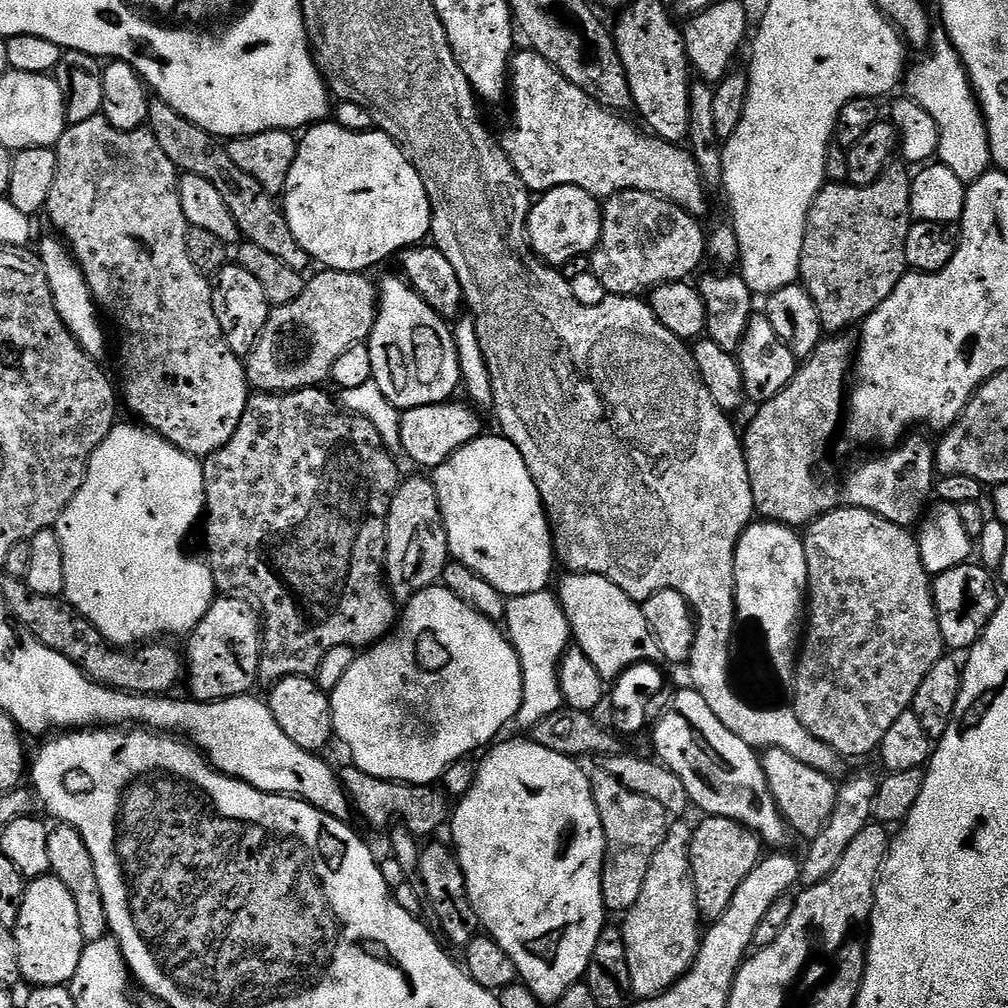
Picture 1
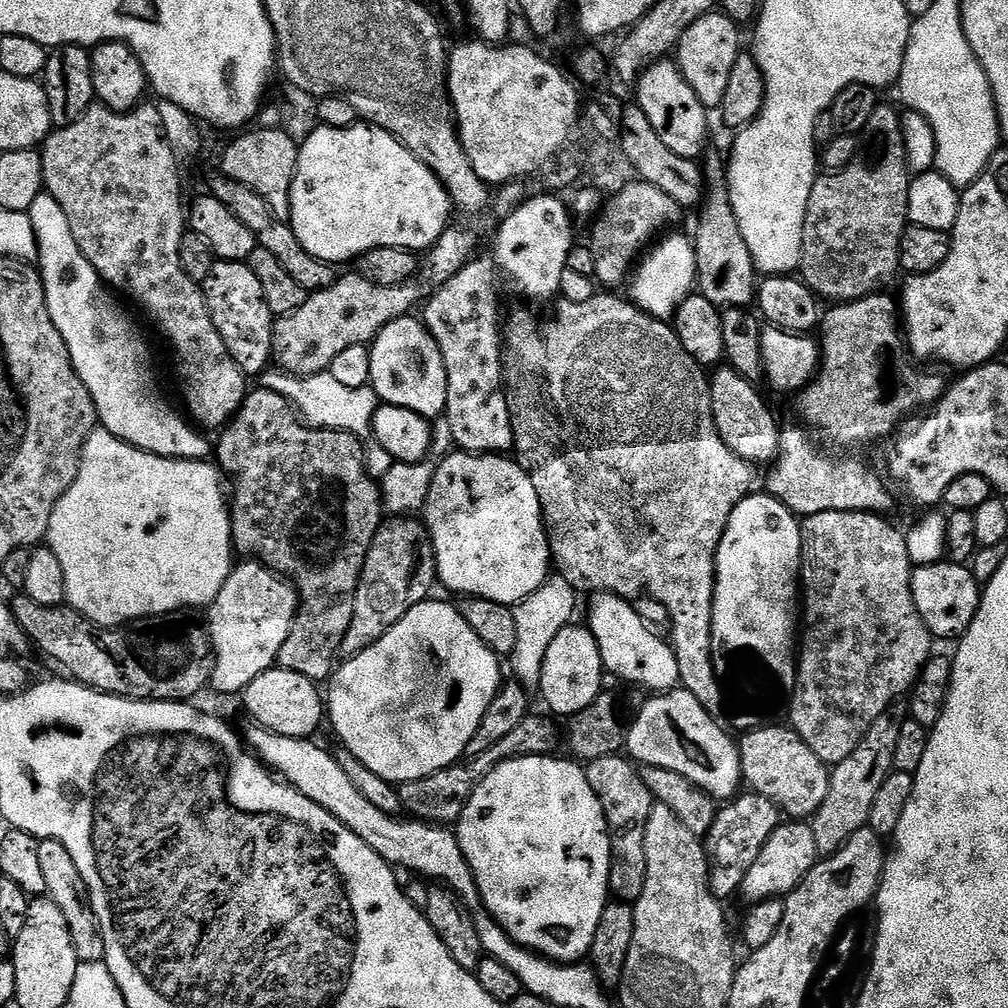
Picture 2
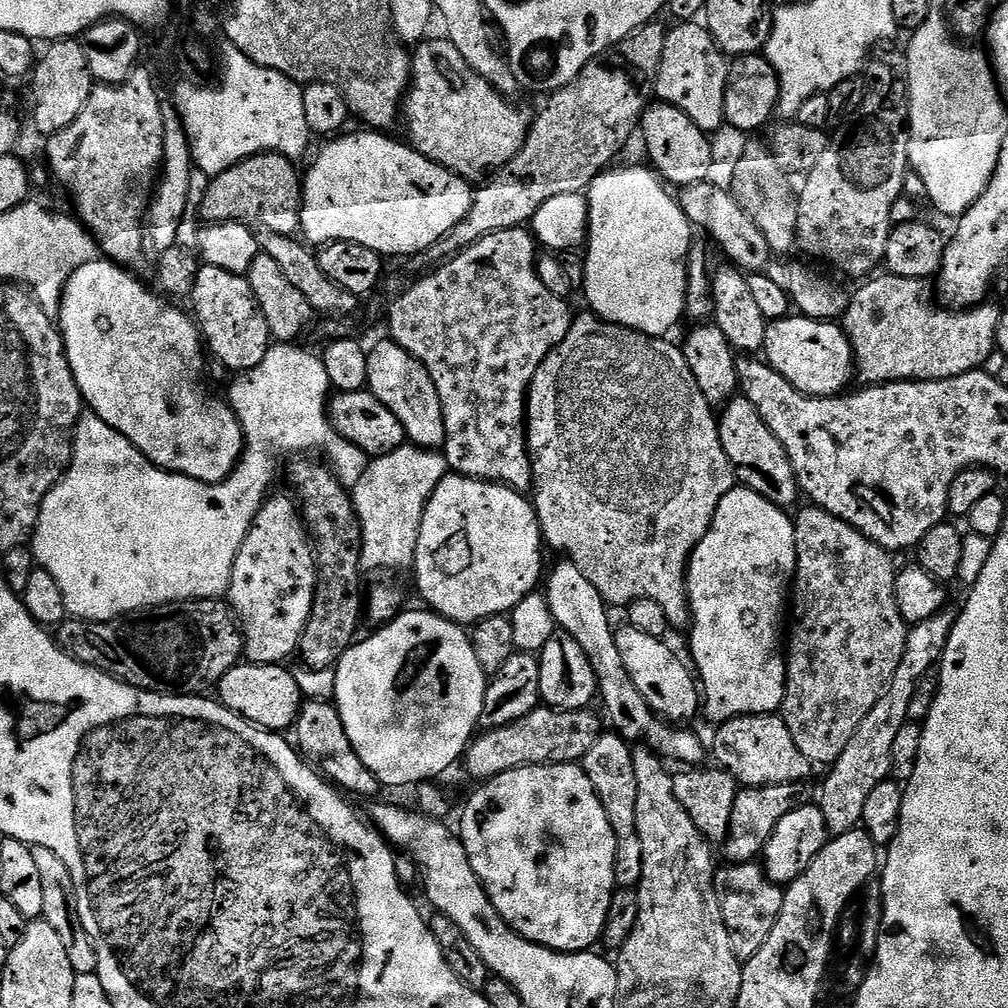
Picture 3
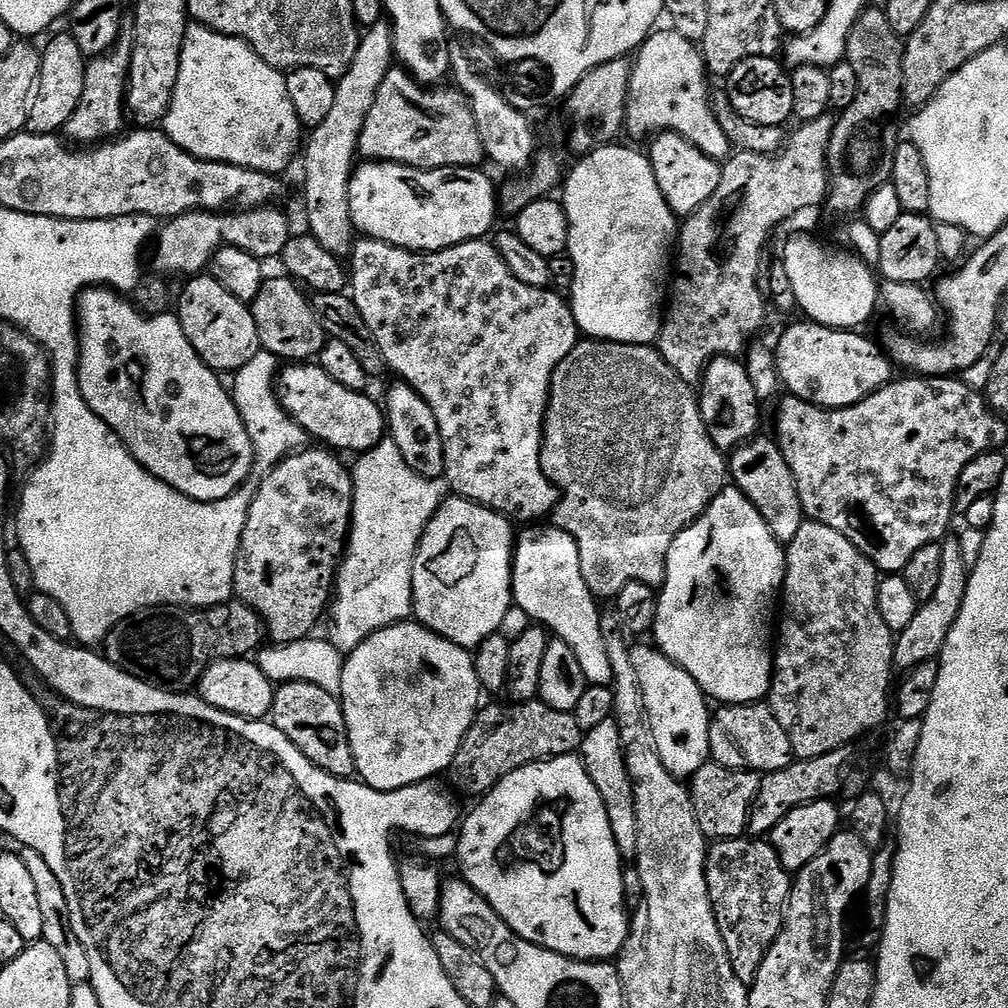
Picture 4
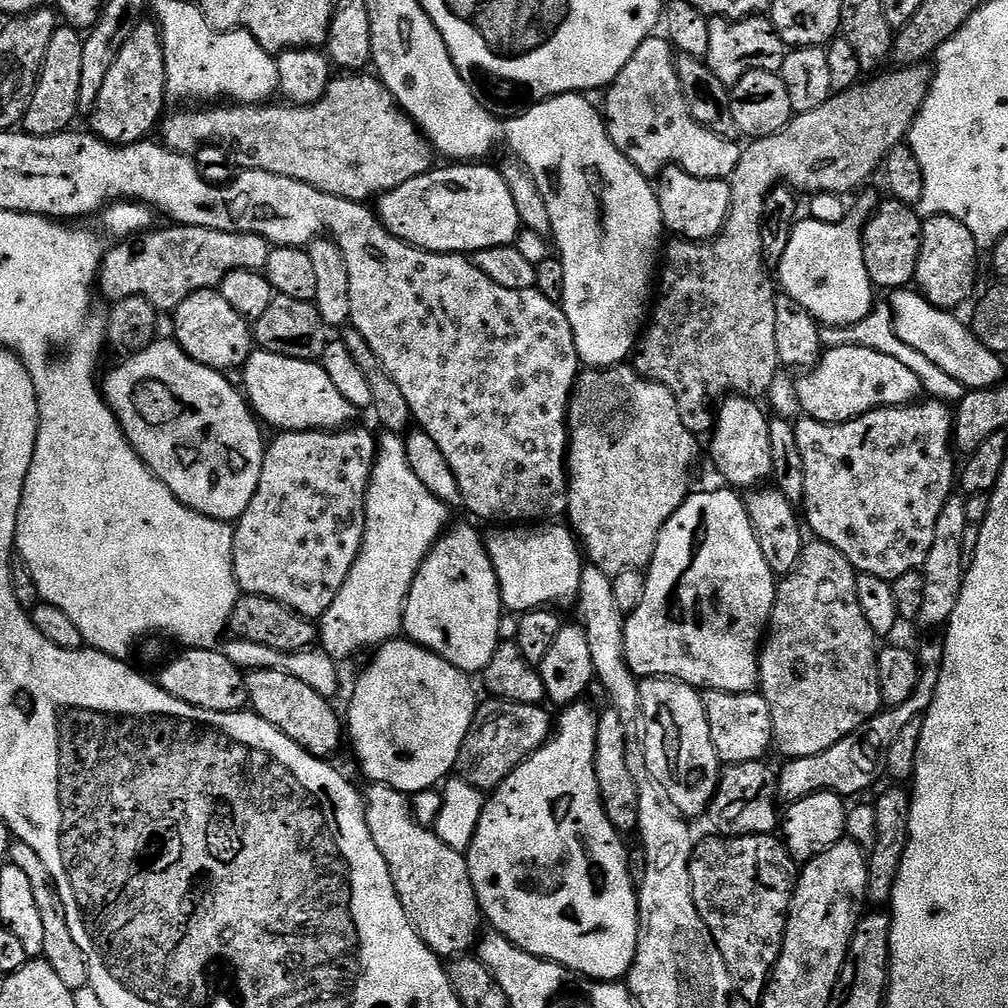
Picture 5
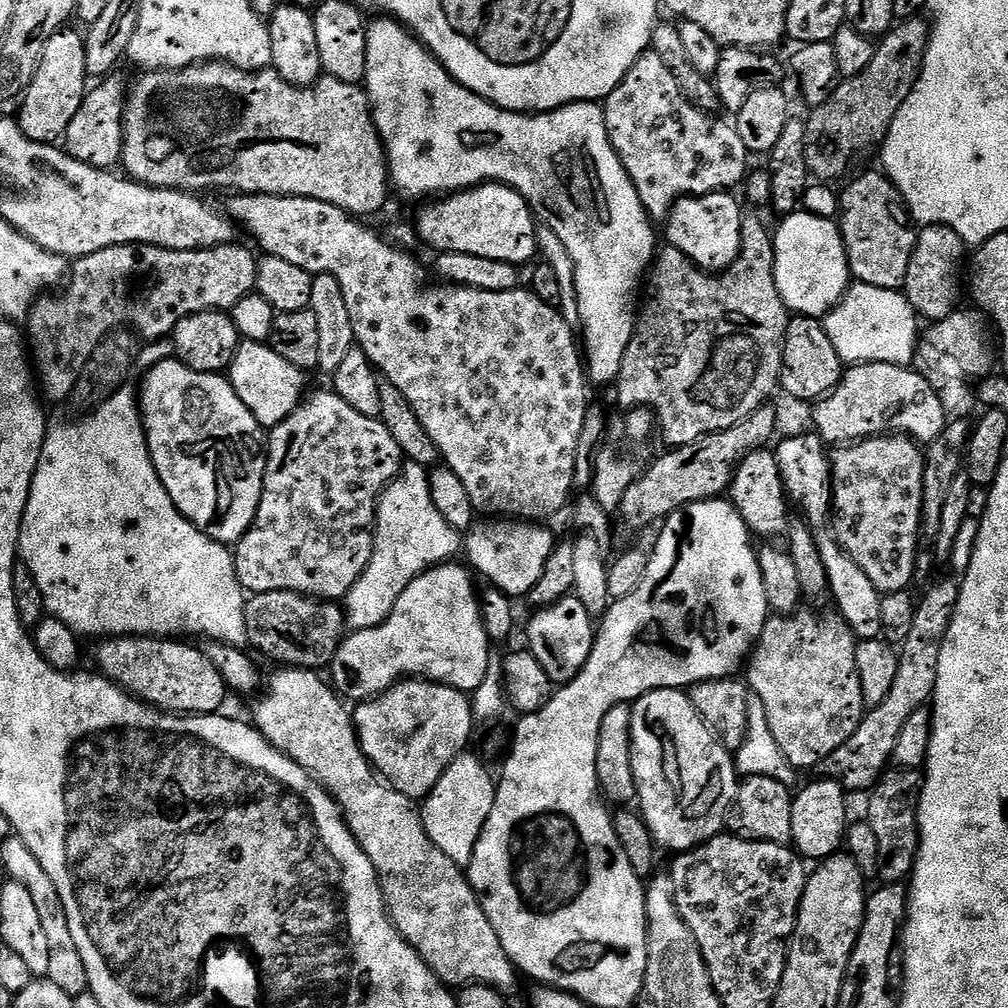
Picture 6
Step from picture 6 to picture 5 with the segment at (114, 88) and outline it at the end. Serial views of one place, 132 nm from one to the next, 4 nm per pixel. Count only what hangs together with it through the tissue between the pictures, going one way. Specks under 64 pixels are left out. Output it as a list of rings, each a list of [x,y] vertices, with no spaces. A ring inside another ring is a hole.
[[[151,19],[140,21],[138,30],[130,34],[126,46],[118,50],[106,82],[98,92],[98,102],[90,113],[93,136],[102,138],[108,144],[139,144],[153,134],[152,127],[161,123],[165,115],[164,100],[168,96],[168,79],[166,78],[166,58],[160,37],[160,29]]]

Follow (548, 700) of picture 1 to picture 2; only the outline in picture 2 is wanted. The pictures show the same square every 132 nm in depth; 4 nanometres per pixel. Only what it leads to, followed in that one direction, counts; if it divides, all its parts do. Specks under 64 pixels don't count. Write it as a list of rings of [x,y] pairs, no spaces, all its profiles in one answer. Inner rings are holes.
[[[559,574],[549,575],[544,585],[534,594],[530,594],[521,604],[515,605],[514,622],[518,626],[518,643],[510,657],[512,672],[517,681],[529,690],[536,690],[540,687],[542,678],[542,662],[546,662],[546,650],[550,650],[550,642],[562,634],[567,624],[573,623],[576,612],[576,589],[566,582]]]

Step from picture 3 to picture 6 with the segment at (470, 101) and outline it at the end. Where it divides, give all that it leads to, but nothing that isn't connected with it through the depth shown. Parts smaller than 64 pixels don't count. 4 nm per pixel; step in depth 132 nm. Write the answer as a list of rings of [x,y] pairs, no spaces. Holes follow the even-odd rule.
[[[209,60],[198,64],[191,64],[188,68],[179,68],[178,70],[162,70],[161,72],[155,70],[145,71],[140,74],[136,80],[136,85],[129,87],[126,92],[126,99],[122,105],[122,168],[131,179],[138,184],[149,184],[152,188],[178,188],[187,190],[193,194],[204,194],[208,187],[212,188],[232,188],[233,193],[243,194],[246,192],[257,192],[258,194],[270,194],[271,196],[305,196],[306,198],[314,198],[322,202],[330,202],[334,206],[338,206],[342,210],[351,212],[357,218],[369,218],[375,212],[380,212],[384,208],[384,203],[388,200],[388,188],[390,192],[390,177],[388,174],[388,155],[384,153],[384,144],[380,140],[378,130],[372,121],[372,107],[368,104],[368,93],[364,91],[359,84],[351,84],[350,82],[338,82],[338,78],[330,78],[329,76],[321,75],[316,83],[299,88],[290,82],[283,80],[271,66],[259,70],[249,70],[247,68],[236,68],[232,64],[222,60]]]

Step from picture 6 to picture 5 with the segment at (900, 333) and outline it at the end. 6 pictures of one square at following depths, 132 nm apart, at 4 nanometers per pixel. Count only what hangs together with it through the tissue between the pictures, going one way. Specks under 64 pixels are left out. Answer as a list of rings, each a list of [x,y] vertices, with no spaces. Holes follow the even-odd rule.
[[[877,303],[872,312],[866,314],[866,318],[862,318],[862,322],[857,324],[821,327],[820,342],[825,349],[837,348],[843,344],[857,344],[863,348],[878,350],[882,354],[890,354],[894,358],[898,358],[898,362],[902,362],[902,366],[907,366],[909,370],[914,370],[914,374],[918,374],[921,389],[931,399],[942,400],[949,406],[959,404],[966,391],[962,386],[962,382],[958,382],[958,378],[950,378],[950,374],[945,374],[944,371],[938,370],[938,366],[934,366],[934,362],[930,362],[930,358],[925,358],[924,355],[918,354],[918,350],[910,350],[910,346],[906,346],[906,342],[902,342],[902,338],[898,338],[898,334],[892,325],[891,303]]]

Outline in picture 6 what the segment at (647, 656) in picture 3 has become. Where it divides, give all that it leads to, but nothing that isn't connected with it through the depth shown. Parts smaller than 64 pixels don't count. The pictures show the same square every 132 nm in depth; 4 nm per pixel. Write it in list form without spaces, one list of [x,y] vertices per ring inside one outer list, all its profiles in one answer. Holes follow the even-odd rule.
[[[658,688],[635,701],[632,708],[632,769],[636,779],[638,812],[661,849],[669,848],[672,854],[689,852],[725,831],[738,787],[736,762],[733,753],[722,747],[716,735],[704,725],[687,691]]]

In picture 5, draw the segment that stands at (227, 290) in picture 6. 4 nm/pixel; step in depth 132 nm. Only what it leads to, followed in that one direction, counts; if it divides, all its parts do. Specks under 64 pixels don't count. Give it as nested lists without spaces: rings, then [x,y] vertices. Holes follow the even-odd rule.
[[[182,224],[179,226],[168,226],[172,228],[162,228],[158,232],[157,230],[149,230],[135,238],[125,239],[117,248],[109,247],[104,254],[104,261],[100,264],[100,274],[98,277],[98,292],[108,299],[108,302],[115,302],[122,298],[134,298],[135,296],[141,296],[150,302],[161,313],[172,314],[175,313],[177,306],[180,305],[186,298],[190,298],[190,294],[194,294],[198,290],[206,290],[207,288],[219,289],[220,283],[226,278],[226,274],[230,274],[234,270],[250,270],[251,272],[263,272],[266,266],[266,258],[270,258],[272,248],[270,247],[268,240],[261,236],[255,236],[254,234],[246,234],[245,232],[223,232],[222,230],[210,230],[209,228],[203,228],[202,226],[190,226],[189,224]]]

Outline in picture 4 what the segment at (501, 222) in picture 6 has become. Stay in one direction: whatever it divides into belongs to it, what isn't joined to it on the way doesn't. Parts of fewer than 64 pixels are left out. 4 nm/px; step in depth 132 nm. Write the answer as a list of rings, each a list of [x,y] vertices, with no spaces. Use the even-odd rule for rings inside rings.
[[[384,160],[361,163],[353,171],[348,187],[352,227],[369,240],[381,240],[412,252],[437,252],[467,240],[487,237],[498,217],[498,188],[492,185],[486,173],[480,171],[479,167],[411,168],[405,164],[388,164]]]

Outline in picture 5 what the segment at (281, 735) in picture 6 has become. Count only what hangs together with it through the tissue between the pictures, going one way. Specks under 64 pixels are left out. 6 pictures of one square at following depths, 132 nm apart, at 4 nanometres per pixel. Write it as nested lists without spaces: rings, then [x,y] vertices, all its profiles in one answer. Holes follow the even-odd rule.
[[[369,783],[367,787],[364,813],[366,822],[370,826],[370,838],[374,838],[374,846],[378,846],[378,854],[386,858],[386,866],[390,870],[394,890],[406,910],[408,921],[415,926],[416,933],[423,938],[428,949],[437,956],[455,958],[471,953],[481,931],[482,913],[470,878],[467,855],[458,850],[450,850],[450,846],[446,846],[446,842],[438,839],[431,827],[421,824],[416,819],[413,805],[405,793],[385,784]]]

